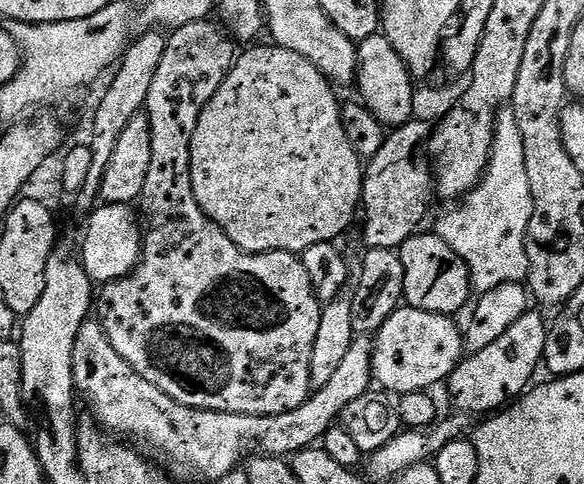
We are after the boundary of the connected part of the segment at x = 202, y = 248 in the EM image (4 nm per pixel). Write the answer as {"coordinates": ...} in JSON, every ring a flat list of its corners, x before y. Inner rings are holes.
{"coordinates":[[211,18,182,25,168,35,166,53,162,53,150,97,144,102,150,123,150,170,138,200,142,216,140,262,126,277,99,288,94,315,120,356,174,401,203,411,277,415,298,409,313,392,310,359,318,334,321,300,316,298,299,254,267,251,252,255,238,249,218,224,202,213,190,177,190,145,194,129,198,129,198,117,202,117,202,109,218,93,236,62,235,46,227,30]]}

